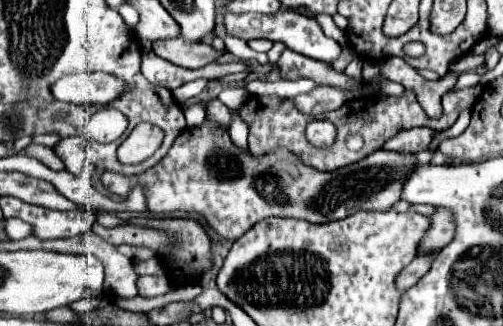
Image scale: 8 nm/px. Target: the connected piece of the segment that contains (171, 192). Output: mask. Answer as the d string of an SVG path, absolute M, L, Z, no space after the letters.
M205 121L201 127L187 127L169 153L145 173L125 177L121 173L103 171L101 183L107 193L121 199L125 199L133 187L141 185L151 213L197 211L221 237L235 241L255 223L271 215L307 219L311 223L331 223L345 219L357 209L389 211L401 199L403 183L417 165L419 161L415 153L379 149L359 163L323 173L299 165L297 157L287 153L287 149L277 149L263 157L243 153L233 145L227 131L213 121Z

